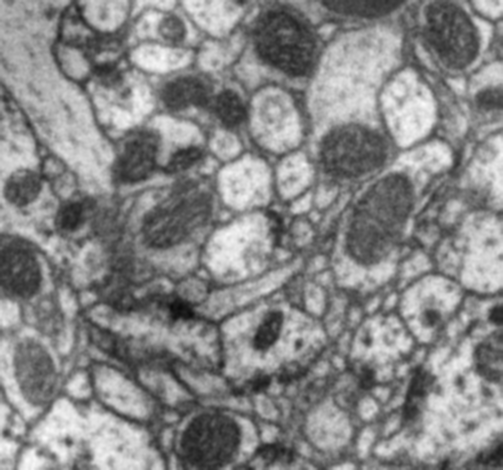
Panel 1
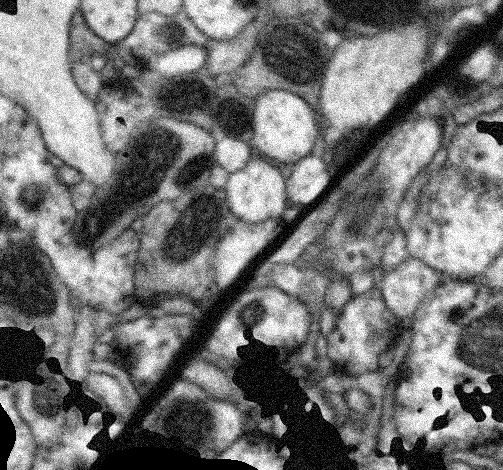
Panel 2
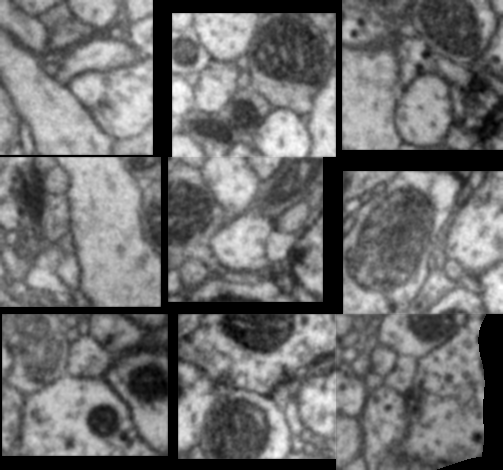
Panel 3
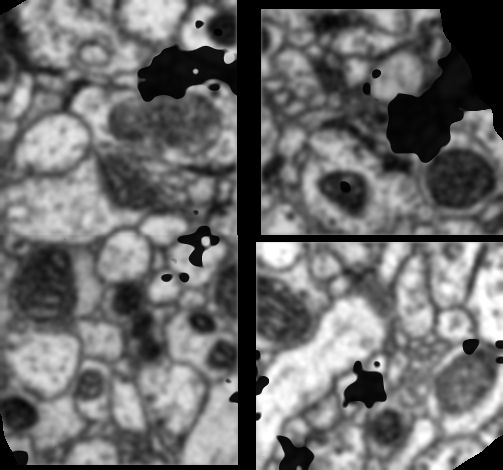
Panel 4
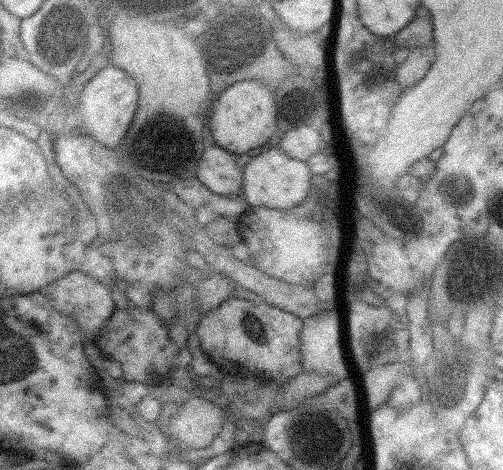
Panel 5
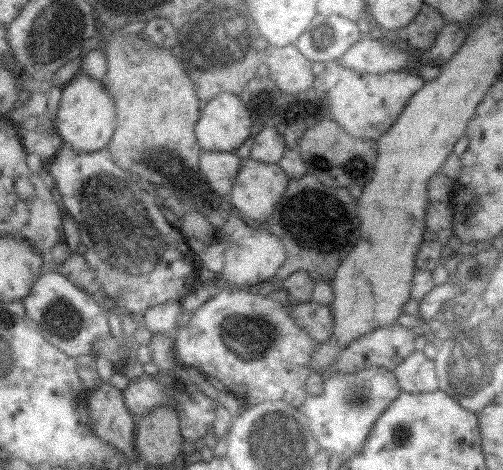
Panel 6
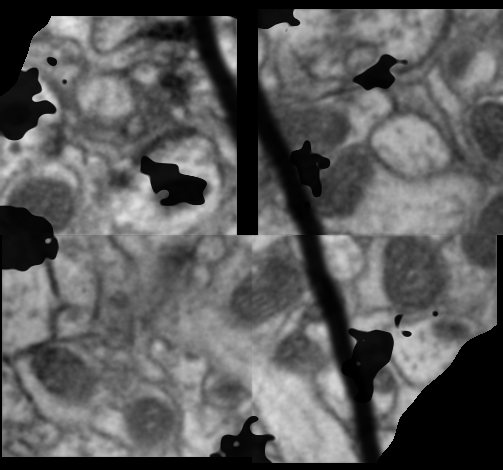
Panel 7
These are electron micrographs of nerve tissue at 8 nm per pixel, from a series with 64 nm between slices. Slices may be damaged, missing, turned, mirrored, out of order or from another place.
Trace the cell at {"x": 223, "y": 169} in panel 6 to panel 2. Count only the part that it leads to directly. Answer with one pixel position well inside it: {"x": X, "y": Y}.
{"x": 309, "y": 180}

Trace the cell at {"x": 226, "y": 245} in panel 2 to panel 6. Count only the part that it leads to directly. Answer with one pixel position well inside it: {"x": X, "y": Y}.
{"x": 253, "y": 257}

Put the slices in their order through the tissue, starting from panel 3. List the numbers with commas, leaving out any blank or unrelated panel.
3, 6, 4, 7, 1, 5, 2

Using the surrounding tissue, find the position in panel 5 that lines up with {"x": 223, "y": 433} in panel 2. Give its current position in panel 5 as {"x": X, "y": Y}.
{"x": 284, "y": 444}

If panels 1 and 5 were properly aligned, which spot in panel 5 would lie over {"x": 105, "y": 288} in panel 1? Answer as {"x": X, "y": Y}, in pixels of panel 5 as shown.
{"x": 377, "y": 290}

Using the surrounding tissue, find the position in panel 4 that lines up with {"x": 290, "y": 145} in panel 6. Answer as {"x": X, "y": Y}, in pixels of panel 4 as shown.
{"x": 173, "y": 304}

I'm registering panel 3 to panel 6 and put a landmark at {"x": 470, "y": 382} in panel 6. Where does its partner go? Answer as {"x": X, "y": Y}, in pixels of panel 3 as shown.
{"x": 33, "y": 368}

